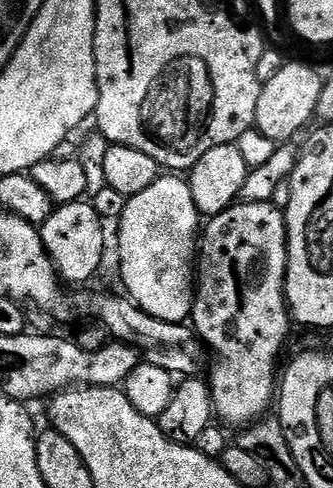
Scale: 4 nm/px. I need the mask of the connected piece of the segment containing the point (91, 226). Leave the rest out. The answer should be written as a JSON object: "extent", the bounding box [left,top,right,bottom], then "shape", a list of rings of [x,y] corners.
{"extent":[39,199,106,285],"shape":[[[85,199],[70,205],[56,206],[53,214],[39,226],[45,252],[52,259],[62,282],[81,285],[100,271],[101,260],[105,257],[105,229],[106,222],[101,220],[95,207]]]}

